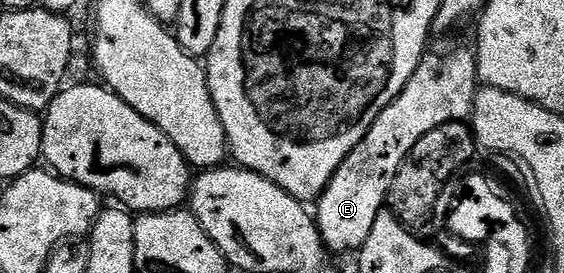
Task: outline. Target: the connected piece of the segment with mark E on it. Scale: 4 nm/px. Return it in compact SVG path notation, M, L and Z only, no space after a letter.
M445 46L442 50L426 53L421 59L419 68L411 76L411 80L403 88L403 92L371 124L367 136L339 164L333 173L333 178L327 184L321 197L316 199L315 221L319 232L324 236L325 245L330 251L353 250L360 251L361 245L371 236L371 228L375 228L377 215L386 209L389 189L403 164L405 157L419 144L427 132L439 128L448 122L468 123L473 116L473 101L479 89L477 76L477 55L465 46Z

